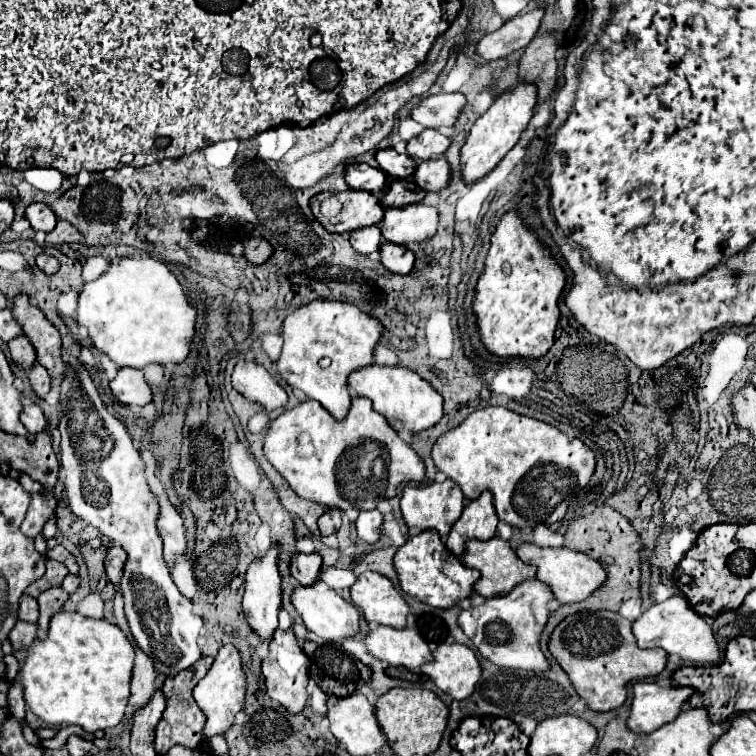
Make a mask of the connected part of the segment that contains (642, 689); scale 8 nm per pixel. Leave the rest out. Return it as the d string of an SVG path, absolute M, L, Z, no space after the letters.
M636 681L632 685L632 705L626 727L632 733L652 733L670 723L694 691L688 687L658 687L656 683Z

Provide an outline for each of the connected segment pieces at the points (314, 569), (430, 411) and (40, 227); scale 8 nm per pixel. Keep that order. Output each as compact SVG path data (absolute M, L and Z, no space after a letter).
M296 553L290 561L290 573L296 577L298 583L312 583L320 575L322 557L318 553Z
M366 365L362 369L356 369L348 375L348 391L352 395L368 397L374 405L374 409L386 417L386 421L398 431L408 429L412 433L418 433L420 429L428 429L436 425L442 417L442 395L432 389L428 381L424 381L418 373L406 369L406 367L382 367L382 365Z
M32 203L32 205L28 205L26 219L30 221L34 231L50 233L56 227L56 215L46 203Z

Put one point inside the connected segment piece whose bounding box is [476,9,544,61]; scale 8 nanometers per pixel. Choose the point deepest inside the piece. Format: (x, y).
(516, 34)

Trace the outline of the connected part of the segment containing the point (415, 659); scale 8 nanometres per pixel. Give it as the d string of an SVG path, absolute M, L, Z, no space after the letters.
M378 625L366 635L364 643L376 659L386 661L394 667L405 667L418 672L422 663L432 661L428 643L416 629L392 629Z

